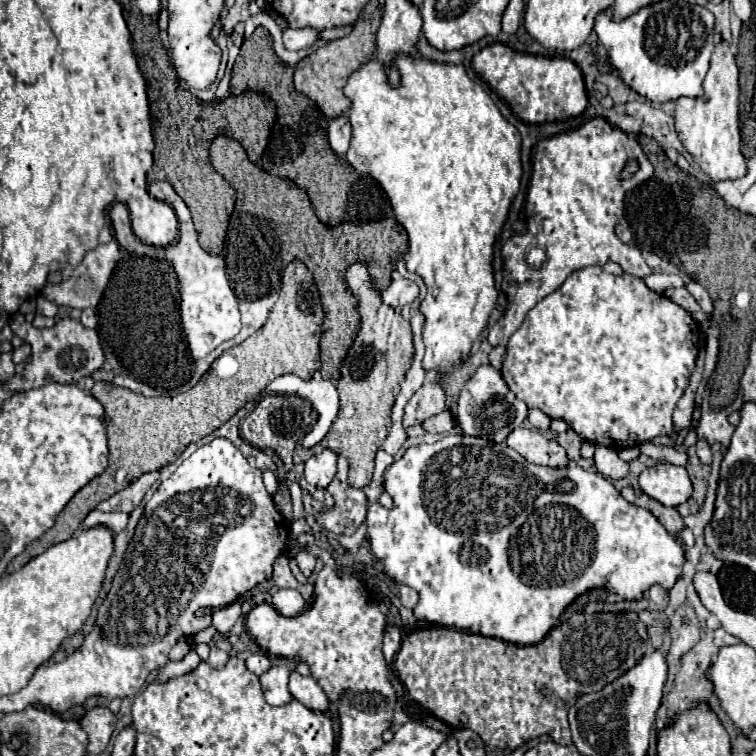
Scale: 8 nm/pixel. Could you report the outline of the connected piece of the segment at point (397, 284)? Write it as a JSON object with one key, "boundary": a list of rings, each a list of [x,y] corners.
{"boundary":[[[400,278],[400,280],[392,280],[392,284],[382,292],[382,300],[384,304],[400,310],[406,304],[412,304],[418,298],[418,286],[412,280]]]}

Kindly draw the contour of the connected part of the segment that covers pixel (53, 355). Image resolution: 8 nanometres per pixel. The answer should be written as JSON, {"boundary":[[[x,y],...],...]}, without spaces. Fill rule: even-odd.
{"boundary":[[[14,314],[10,318],[10,328],[16,336],[20,336],[24,342],[32,346],[32,362],[24,368],[20,376],[14,376],[6,382],[6,390],[28,390],[28,388],[38,388],[50,382],[60,382],[60,384],[72,384],[84,376],[94,374],[96,370],[102,368],[106,362],[104,350],[100,346],[100,338],[96,330],[84,328],[80,320],[72,318],[62,318],[56,322],[54,328],[34,328],[30,322],[24,320],[22,314]]]}

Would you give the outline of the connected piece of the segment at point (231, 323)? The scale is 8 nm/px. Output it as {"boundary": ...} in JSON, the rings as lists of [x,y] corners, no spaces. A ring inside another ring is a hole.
{"boundary":[[[154,182],[156,186],[156,198],[158,200],[168,200],[168,204],[174,208],[176,212],[176,220],[178,220],[178,236],[176,240],[162,248],[162,246],[148,246],[144,242],[140,242],[134,232],[132,232],[132,226],[130,226],[130,212],[126,208],[126,204],[120,204],[116,202],[110,210],[110,218],[112,218],[112,228],[114,228],[114,236],[118,240],[118,244],[122,248],[126,248],[130,254],[138,254],[138,256],[150,256],[150,258],[156,258],[156,260],[170,260],[176,268],[176,276],[178,276],[178,282],[180,282],[180,320],[182,320],[182,328],[184,328],[184,336],[188,340],[188,350],[192,352],[192,358],[204,358],[208,352],[212,352],[212,348],[220,346],[222,342],[234,338],[238,332],[240,332],[240,312],[238,312],[238,300],[226,280],[226,274],[228,274],[228,268],[224,264],[224,249],[222,252],[223,258],[218,256],[210,256],[202,250],[202,246],[198,244],[196,240],[196,230],[194,230],[194,224],[192,224],[192,216],[190,216],[190,210],[188,206],[184,204],[184,200],[176,194],[176,190],[172,188],[170,182]]]}

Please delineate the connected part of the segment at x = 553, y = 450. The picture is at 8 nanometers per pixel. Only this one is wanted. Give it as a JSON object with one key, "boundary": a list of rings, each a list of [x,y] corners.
{"boundary":[[[514,428],[508,434],[506,444],[532,464],[540,464],[548,468],[564,468],[568,464],[564,448],[556,440],[542,434],[540,430]]]}

